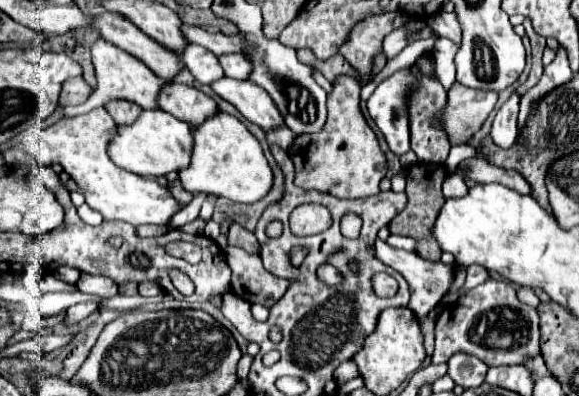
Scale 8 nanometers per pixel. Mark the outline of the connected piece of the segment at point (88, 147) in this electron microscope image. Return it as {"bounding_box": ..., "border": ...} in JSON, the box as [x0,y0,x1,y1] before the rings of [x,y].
{"bounding_box":[38,107,182,227],"border":[[[96,107],[90,113],[72,119],[60,119],[50,125],[50,131],[38,131],[38,163],[52,167],[60,175],[62,183],[70,191],[82,193],[86,197],[86,203],[92,209],[100,211],[106,221],[126,221],[134,227],[142,223],[166,225],[182,209],[180,203],[166,187],[158,185],[152,179],[144,179],[126,169],[120,169],[110,161],[106,145],[108,137],[114,135],[114,129],[116,123],[104,107]]]}

